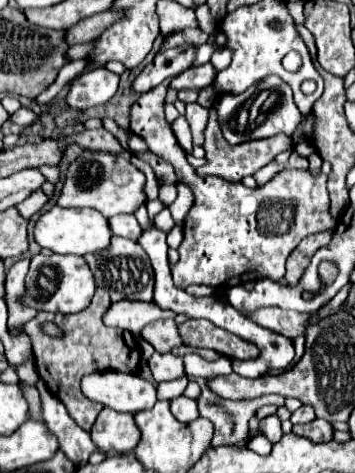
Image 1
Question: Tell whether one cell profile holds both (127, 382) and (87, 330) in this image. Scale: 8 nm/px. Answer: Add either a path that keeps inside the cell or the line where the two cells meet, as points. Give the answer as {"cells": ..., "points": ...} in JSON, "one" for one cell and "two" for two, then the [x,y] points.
{"cells":"two","points":[[104,407],[103,404],[88,400],[80,390],[81,379],[85,375],[90,375],[97,371],[120,371],[138,374]]}

